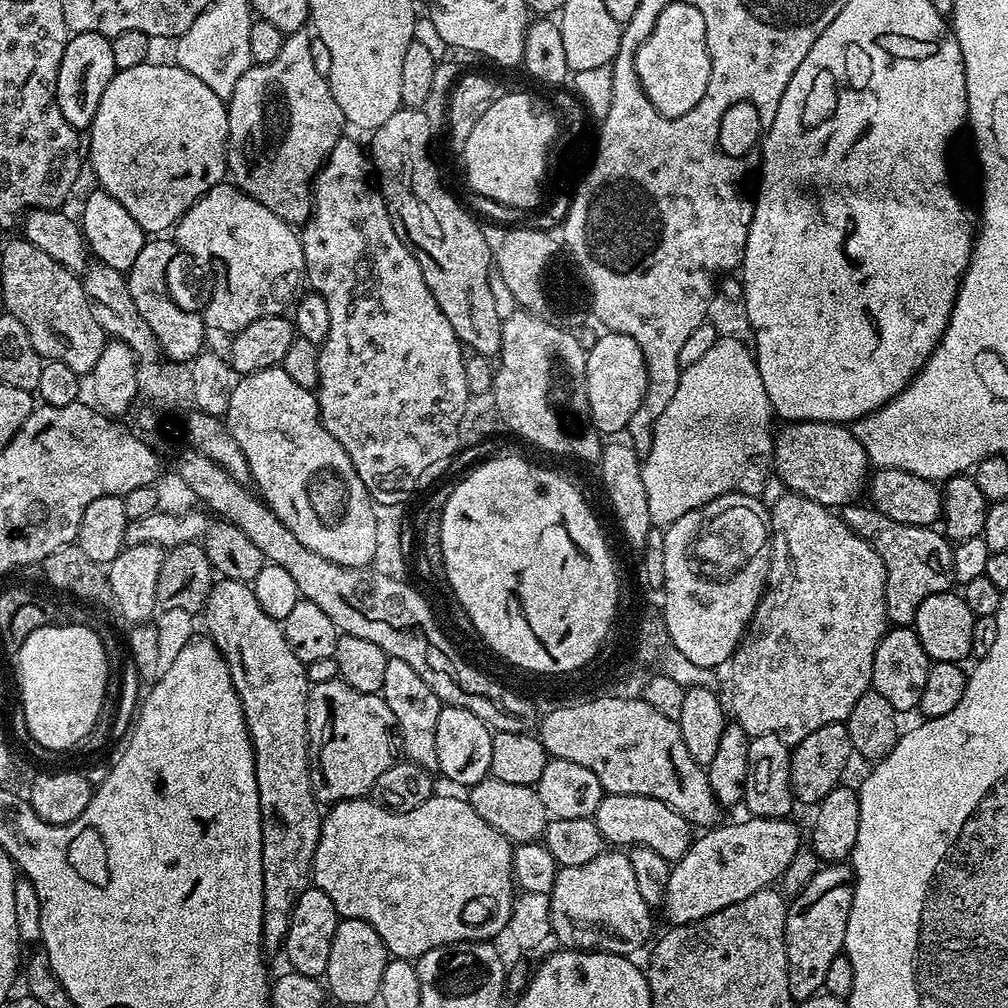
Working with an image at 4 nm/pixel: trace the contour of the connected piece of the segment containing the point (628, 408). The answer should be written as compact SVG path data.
M621 332L603 333L604 337L593 348L587 349L586 362L586 394L588 409L592 415L592 425L597 432L623 433L627 429L630 418L642 406L642 398L646 394L646 362L638 342Z

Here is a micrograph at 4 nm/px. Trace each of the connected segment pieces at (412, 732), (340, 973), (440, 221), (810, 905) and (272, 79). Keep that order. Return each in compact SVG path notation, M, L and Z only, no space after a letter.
M391 658L386 662L386 678L382 689L384 700L396 719L398 744L409 761L429 770L438 769L438 742L434 742L434 734L438 730L438 714L442 702L422 677L411 666L401 660Z
M341 919L340 925L334 930L334 942L330 946L330 962L326 973L326 988L340 1004L368 1004L377 999L382 986L382 970L386 970L390 953L382 938L368 924L367 920Z
M401 106L371 136L370 160L378 177L378 187L383 192L389 209L394 213L397 232L404 237L404 243L414 254L418 266L422 266L422 278L426 278L426 286L430 286L430 294L434 294L434 302L438 302L442 314L446 314L446 322L454 326L454 334L465 349L473 348L480 356L499 357L502 346L502 315L500 316L500 308L496 305L496 296L492 293L492 280L488 277L494 272L494 248L492 244L488 245L488 240L480 229L481 221L440 185L440 176L432 165L432 156L424 152L428 143L434 140L426 114L419 108Z
M828 862L810 878L806 890L791 897L784 927L790 994L799 1002L817 995L826 982L826 970L834 958L844 951L846 922L854 902L854 873L848 862Z
M308 30L287 33L284 37L282 50L278 53L278 58L269 64L253 64L252 67L248 68L246 74L242 74L242 78L238 78L238 86L234 86L234 94L226 101L228 110L228 163L226 168L231 179L236 187L242 189L246 195L262 202L262 206L266 206L266 210L278 214L278 218L282 218L286 223L293 226L303 226L308 221L308 217L311 216L312 186L316 175L319 174L320 167L326 162L330 150L334 150L336 143L345 135L344 128L346 129L344 115L338 106L338 102L334 102L334 94L330 90L326 77L318 74L318 70L314 70L314 62L312 62L310 55L310 46L313 39L313 33Z

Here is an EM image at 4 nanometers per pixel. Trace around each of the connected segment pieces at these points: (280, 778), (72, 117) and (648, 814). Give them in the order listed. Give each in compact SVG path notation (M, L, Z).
M217 579L212 585L210 594L206 598L202 609L202 617L204 616L204 624L208 627L206 632L207 639L216 645L216 649L224 656L224 661L228 663L230 670L230 678L234 682L234 690L238 694L238 698L242 702L242 710L246 718L246 726L250 734L250 742L254 750L254 774L258 782L258 802L260 803L260 825L262 826L262 902L264 903L264 913L262 914L262 934L264 935L263 945L265 949L276 950L283 949L284 939L288 933L290 926L290 918L294 906L298 902L298 898L302 898L302 894L312 884L312 863L314 862L314 854L316 847L320 841L320 826L322 823L322 808L316 798L316 793L310 782L310 770L308 769L308 694L310 691L310 679L308 680L309 669L300 661L298 654L294 654L294 650L290 650L290 642L286 642L284 630L281 621L274 619L270 614L266 614L266 610L262 610L262 606L256 597L256 589L251 583L243 580L225 580Z
M89 32L69 35L68 45L62 54L62 66L58 66L56 101L62 110L62 118L66 118L70 126L78 130L91 129L92 119L98 110L98 102L102 94L106 94L106 86L118 71L112 65L113 58L114 50L109 37Z
M634 794L605 795L604 799L600 801L594 819L598 830L603 834L609 845L649 848L658 854L662 854L662 858L666 858L669 862L681 860L694 839L693 825L689 824L686 818L682 818L682 814L678 814L670 806L666 806L666 802L658 802L658 798L650 798L649 796L635 796Z

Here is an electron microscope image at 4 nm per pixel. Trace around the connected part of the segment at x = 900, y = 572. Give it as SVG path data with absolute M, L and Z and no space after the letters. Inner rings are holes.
M859 503L844 505L842 518L854 534L858 534L882 558L886 566L886 614L896 626L915 625L918 606L930 598L930 594L949 591L953 587L952 550L943 531L929 526L910 526L886 518L878 509L871 506L859 508Z

